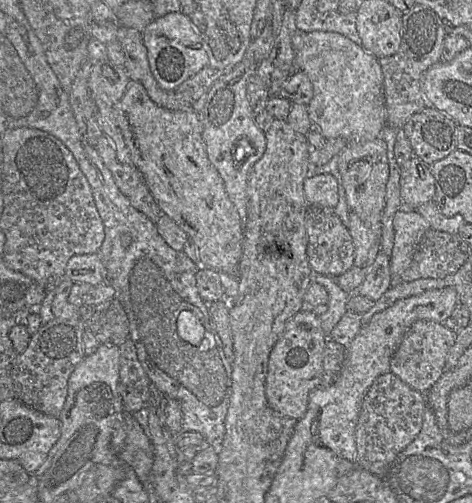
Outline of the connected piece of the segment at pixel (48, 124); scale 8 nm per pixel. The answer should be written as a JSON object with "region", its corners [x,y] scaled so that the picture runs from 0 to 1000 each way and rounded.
{"region":[[[125,159],[95,163],[108,187],[129,197],[106,197],[108,209],[83,225],[89,237],[57,245],[59,254],[95,260],[125,276],[155,306],[180,348],[208,423],[220,445],[222,473],[208,505],[225,535],[225,563],[244,575],[248,592],[271,630],[273,674],[288,690],[292,714],[328,773],[347,787],[373,793],[383,807],[383,857],[424,861],[441,885],[460,885],[477,865],[477,831],[492,783],[492,722],[475,704],[470,682],[449,650],[441,606],[424,588],[413,547],[422,527],[388,499],[362,493],[339,469],[331,445],[305,423],[286,416],[273,396],[252,378],[233,338],[222,330],[203,296],[174,270],[144,187]]]}

